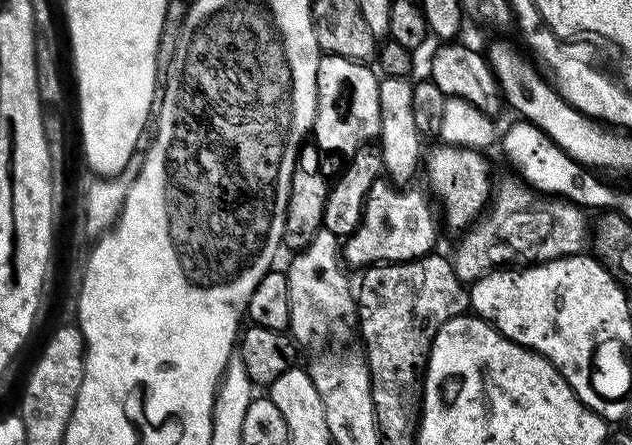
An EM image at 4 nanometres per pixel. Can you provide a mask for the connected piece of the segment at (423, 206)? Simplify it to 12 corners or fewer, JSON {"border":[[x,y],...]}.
{"border":[[382,177],[343,243],[350,268],[436,248],[430,196]]}

